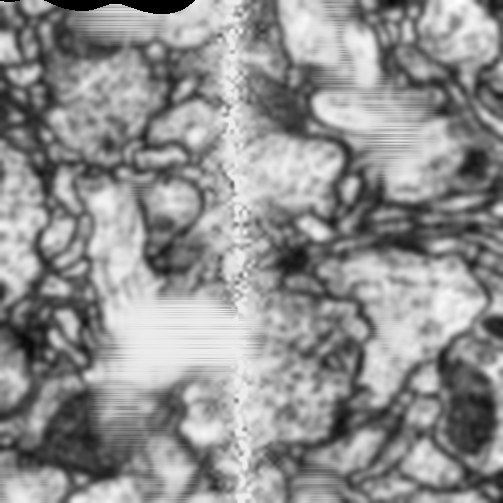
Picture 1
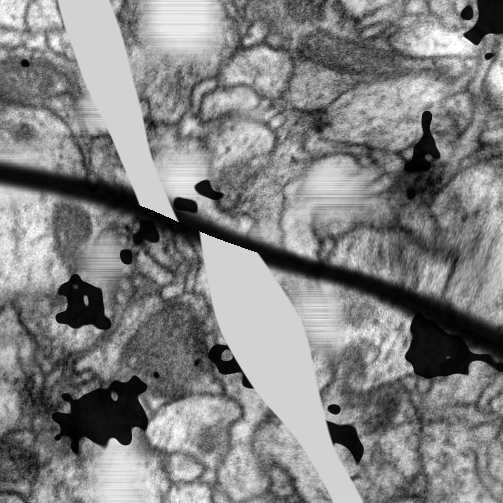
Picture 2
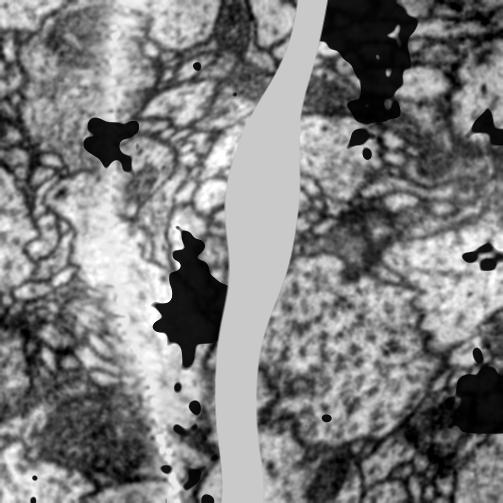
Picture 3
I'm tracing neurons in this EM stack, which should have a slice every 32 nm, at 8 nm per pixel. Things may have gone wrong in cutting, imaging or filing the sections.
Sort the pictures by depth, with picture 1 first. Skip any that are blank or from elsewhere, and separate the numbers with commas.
1, 2, 3

